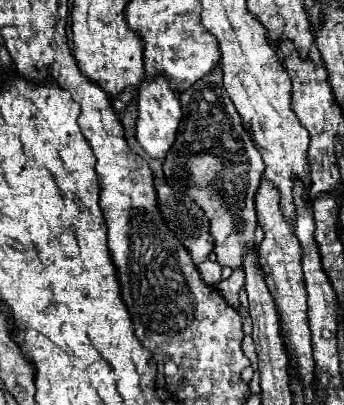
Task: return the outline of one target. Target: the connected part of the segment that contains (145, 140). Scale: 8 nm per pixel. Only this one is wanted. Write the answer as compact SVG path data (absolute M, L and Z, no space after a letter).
M156 75L156 79L146 79L140 85L138 93L138 121L136 121L136 139L142 145L142 149L152 157L152 159L164 159L168 151L172 149L176 141L176 129L182 119L182 109L178 95L170 89L168 79L164 75Z

